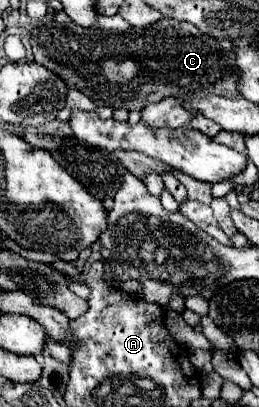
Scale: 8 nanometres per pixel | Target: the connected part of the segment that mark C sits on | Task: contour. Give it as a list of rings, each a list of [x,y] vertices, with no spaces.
[[[161,18],[157,24],[147,28],[121,30],[99,30],[99,28],[79,28],[77,24],[59,24],[55,20],[37,26],[31,32],[31,46],[35,62],[55,72],[71,90],[79,90],[89,96],[97,106],[141,110],[151,102],[159,102],[167,96],[181,100],[199,100],[205,96],[225,96],[241,98],[239,92],[239,68],[237,54],[225,40],[219,42],[203,32],[199,32],[189,22],[179,22],[173,18]]]

